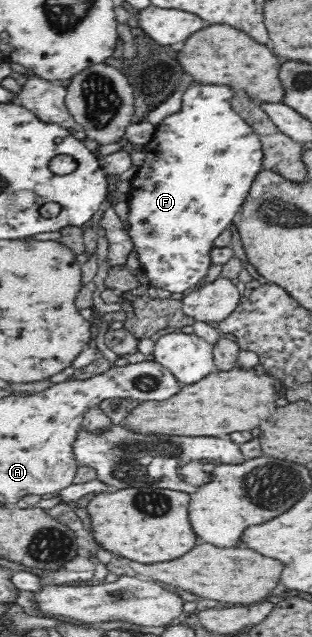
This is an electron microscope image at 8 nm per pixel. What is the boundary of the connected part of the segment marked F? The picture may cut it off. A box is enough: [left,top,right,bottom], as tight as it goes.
[126,84,263,295]

